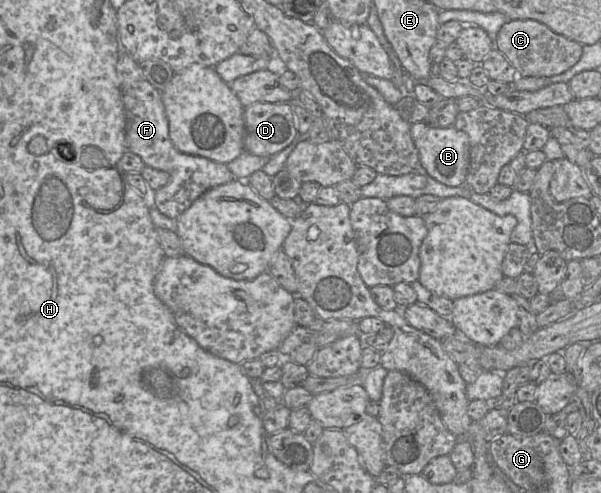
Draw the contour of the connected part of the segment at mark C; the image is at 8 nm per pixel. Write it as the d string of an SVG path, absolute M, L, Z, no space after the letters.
M510 20L504 24L494 42L498 49L517 70L518 77L552 77L564 73L581 58L583 45L556 34L546 25L535 20Z

